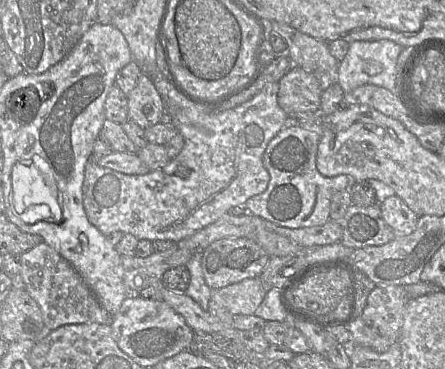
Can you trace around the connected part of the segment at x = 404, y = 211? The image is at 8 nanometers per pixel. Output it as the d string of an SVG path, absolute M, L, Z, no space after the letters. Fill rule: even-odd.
M397 195L386 198L380 208L382 218L396 237L410 235L416 229L419 216Z

